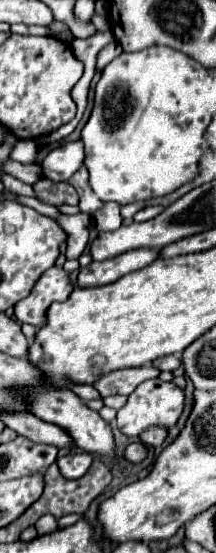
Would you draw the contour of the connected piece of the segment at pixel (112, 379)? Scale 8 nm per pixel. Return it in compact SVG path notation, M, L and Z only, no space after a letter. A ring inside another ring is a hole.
M143 365L143 367L135 367L135 369L119 369L113 373L103 375L97 383L95 389L101 393L101 397L107 395L129 395L135 391L135 387L147 379L153 379L159 375L159 369L151 367L151 365Z

